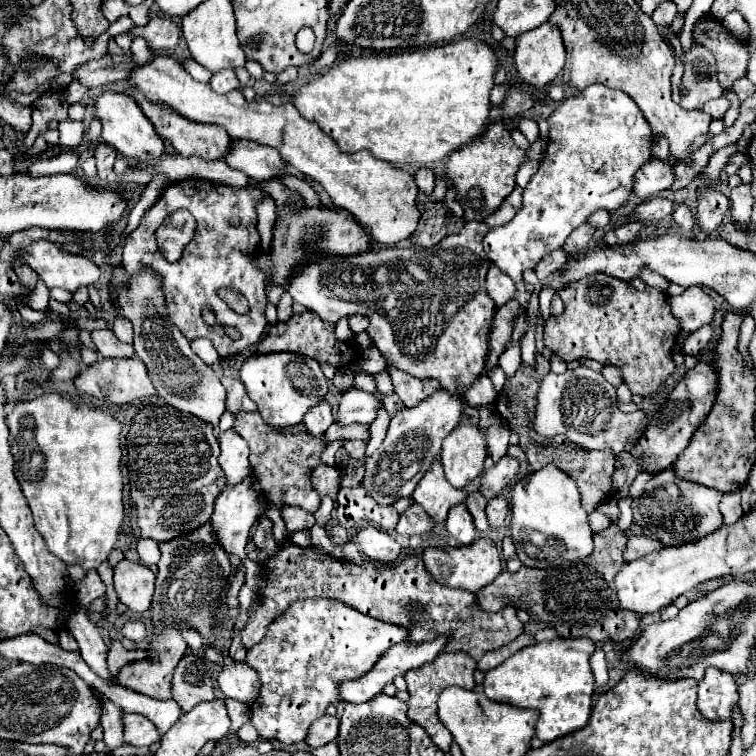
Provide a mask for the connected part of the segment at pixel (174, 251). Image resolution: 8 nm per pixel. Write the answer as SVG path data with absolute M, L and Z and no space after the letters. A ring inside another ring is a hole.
M175 211L167 215L163 225L155 233L159 251L169 263L175 263L181 257L183 249L193 239L193 233L195 233L195 219L189 211Z

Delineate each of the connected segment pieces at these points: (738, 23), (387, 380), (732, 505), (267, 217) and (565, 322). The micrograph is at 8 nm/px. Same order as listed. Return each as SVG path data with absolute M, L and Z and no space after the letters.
M739 11L727 13L721 23L725 23L729 27L729 31L733 31L733 35L745 35L745 39L749 39L749 25Z
M381 371L381 373L377 373L375 381L377 381L377 389L379 389L383 395L389 395L389 393L393 393L391 377L389 377L389 373L387 373L387 371Z
M727 493L727 495L723 495L719 507L721 507L721 513L723 513L723 517L725 517L727 523L735 523L743 515L741 495L739 493Z
M265 197L259 205L257 205L257 229L261 235L261 249L263 251L271 251L271 239L273 239L273 223L277 223L277 213L275 213L275 203L271 197Z
M591 275L589 279L579 279L577 283L565 285L565 287L559 291L559 297L561 297L563 303L565 303L565 311L563 311L559 317L549 317L549 319L545 321L545 347L549 347L549 349L551 349L555 355L559 355L563 361L571 363L571 361L577 361L577 359L587 357L587 359L599 361L601 365L615 365L615 367L621 369L621 373L623 373L623 383L631 389L631 393L637 393L637 395L641 395L641 397L649 397L649 395L653 395L655 391L659 391L659 389L665 385L667 377L677 369L671 355L673 355L675 341L677 341L679 333L681 333L681 325L679 325L679 319L675 319L675 315L671 315L669 299L667 299L667 295L665 295L663 291L659 291L659 289L655 289L655 287L645 287L643 291L637 291L631 283L625 283L623 279L613 279L611 275Z

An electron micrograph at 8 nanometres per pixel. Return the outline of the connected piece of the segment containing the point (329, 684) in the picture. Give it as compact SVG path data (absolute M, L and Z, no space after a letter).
M303 599L291 603L289 609L269 625L267 635L257 645L247 649L247 663L257 669L261 677L259 697L251 705L251 721L257 727L259 737L267 741L277 739L285 745L303 741L309 725L325 715L325 707L329 703L339 703L337 683L365 675L385 649L403 641L405 637L405 627L375 621L373 617L361 615L357 609L345 603L337 603L335 599Z

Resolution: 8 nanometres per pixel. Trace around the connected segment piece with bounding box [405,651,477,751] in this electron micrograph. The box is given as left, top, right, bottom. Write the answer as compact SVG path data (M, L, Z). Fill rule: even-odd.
M463 651L459 653L443 653L443 655L437 655L437 659L433 659L433 663L425 663L413 671L409 671L405 675L405 681L407 681L407 691L409 691L409 701L407 701L407 715L413 723L421 725L431 741L441 749L441 751L449 751L449 745L453 741L451 733L443 727L443 723L439 721L437 717L437 697L443 689L451 687L451 685L457 685L457 687L463 687L463 689L473 689L475 681L473 681L473 673L477 669L477 663L471 655L465 655Z

